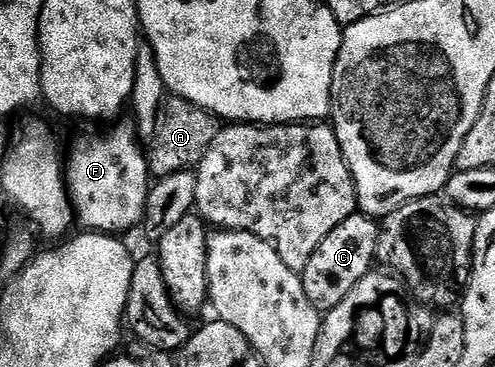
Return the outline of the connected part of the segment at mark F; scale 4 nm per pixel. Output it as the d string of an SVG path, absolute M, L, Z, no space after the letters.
M115 123L107 136L82 136L65 161L65 184L75 221L83 229L123 234L143 223L152 187L150 161L135 125Z

